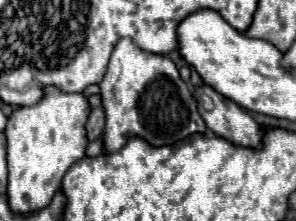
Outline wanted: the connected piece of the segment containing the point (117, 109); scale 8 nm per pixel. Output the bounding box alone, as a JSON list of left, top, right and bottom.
[101,38,207,152]

